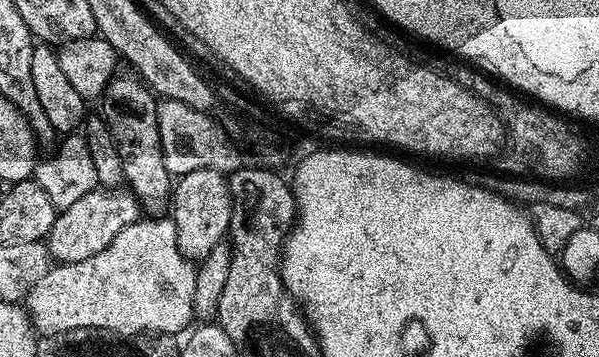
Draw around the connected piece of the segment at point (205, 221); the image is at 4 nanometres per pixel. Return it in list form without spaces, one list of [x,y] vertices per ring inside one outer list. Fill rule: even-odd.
[[[197,168],[197,172],[182,175],[173,186],[173,221],[177,228],[179,250],[192,260],[202,260],[221,241],[228,237],[231,228],[231,184],[228,175],[222,170]]]

